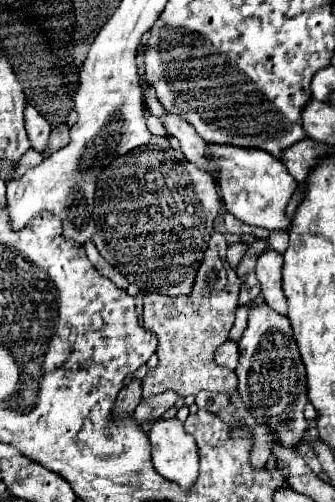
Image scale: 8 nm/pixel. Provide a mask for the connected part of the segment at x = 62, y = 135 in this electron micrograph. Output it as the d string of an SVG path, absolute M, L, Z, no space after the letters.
M58 125L56 133L50 135L50 145L48 145L46 153L58 151L60 147L66 147L66 145L68 145L68 125Z

